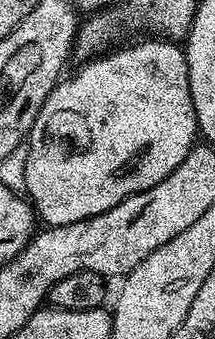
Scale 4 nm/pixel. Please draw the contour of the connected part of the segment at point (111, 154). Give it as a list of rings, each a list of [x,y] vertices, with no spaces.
[[[146,39],[143,41],[146,41],[143,45],[134,43],[129,47],[122,47],[117,51],[107,52],[97,59],[89,60],[92,62],[84,66],[75,77],[68,78],[69,76],[67,76],[65,79],[59,80],[48,95],[46,102],[40,107],[40,111],[30,128],[28,144],[25,146],[25,149],[27,148],[26,170],[23,171],[22,177],[26,180],[25,196],[28,198],[35,214],[41,220],[42,217],[46,220],[45,224],[47,226],[67,225],[68,223],[76,223],[80,219],[95,217],[112,207],[116,207],[116,203],[128,199],[133,193],[148,191],[148,187],[156,187],[156,183],[168,179],[168,175],[172,175],[172,171],[176,171],[176,167],[180,167],[180,163],[184,163],[184,159],[194,148],[196,138],[199,136],[198,120],[192,103],[192,91],[188,79],[188,63],[186,62],[185,52],[177,44],[166,39]]]

